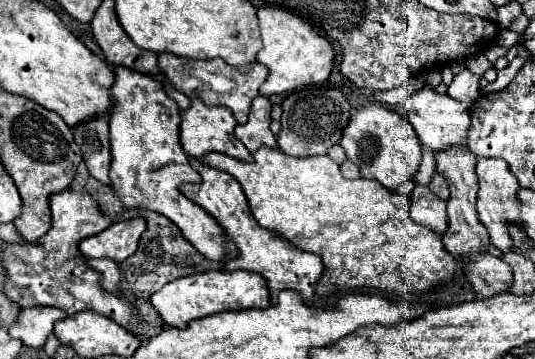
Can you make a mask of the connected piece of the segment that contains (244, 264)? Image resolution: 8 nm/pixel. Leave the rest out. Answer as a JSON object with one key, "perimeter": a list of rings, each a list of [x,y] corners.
{"perimeter":[[[189,158],[191,166],[201,174],[203,182],[201,184],[183,184],[181,192],[195,204],[199,204],[201,208],[205,208],[205,212],[209,212],[217,224],[225,230],[225,236],[235,244],[237,248],[237,256],[229,258],[223,262],[223,270],[233,272],[233,270],[251,270],[261,274],[267,280],[269,286],[269,296],[271,296],[271,304],[275,304],[277,294],[285,288],[293,288],[297,290],[303,300],[307,304],[313,302],[315,298],[315,286],[325,270],[321,256],[305,252],[295,248],[289,240],[281,238],[279,234],[273,234],[265,228],[261,228],[257,224],[257,220],[251,216],[249,212],[249,204],[245,200],[245,194],[239,186],[239,182],[235,178],[231,178],[227,172],[223,170],[215,170],[211,166],[201,164],[197,158]]]}

